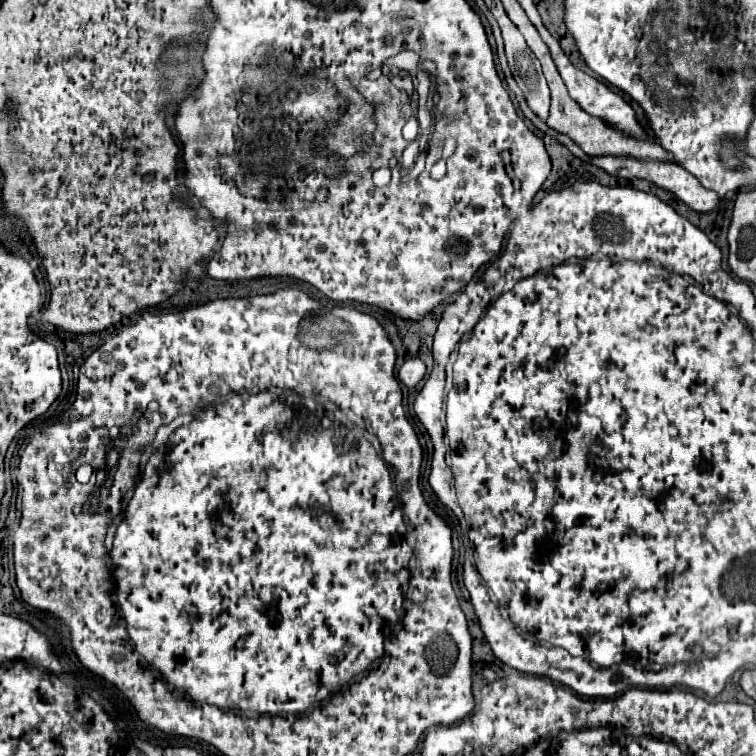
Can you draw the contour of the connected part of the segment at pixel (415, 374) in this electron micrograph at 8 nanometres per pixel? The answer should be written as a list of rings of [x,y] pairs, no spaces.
[[[413,357],[413,359],[405,361],[399,369],[399,379],[407,387],[415,387],[423,377],[425,377],[425,363],[419,357]]]

